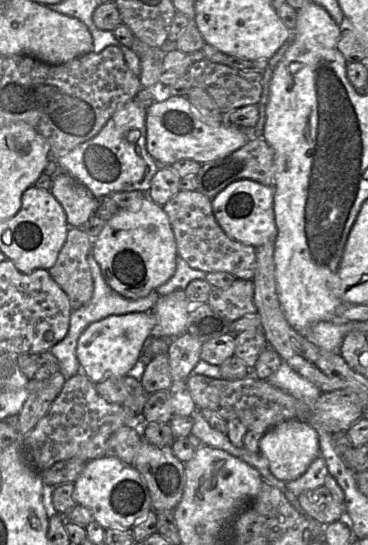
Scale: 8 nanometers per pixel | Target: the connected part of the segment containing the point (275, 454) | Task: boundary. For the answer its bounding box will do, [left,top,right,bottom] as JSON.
[259,420,320,482]

